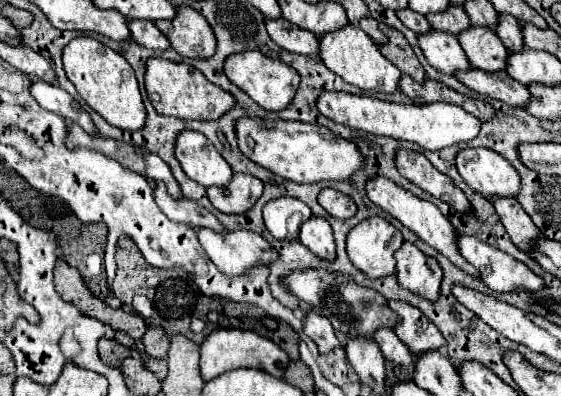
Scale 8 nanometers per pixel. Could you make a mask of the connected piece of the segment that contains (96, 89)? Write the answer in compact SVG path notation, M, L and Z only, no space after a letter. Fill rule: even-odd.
M74 38L64 48L64 70L84 102L108 124L122 130L140 130L146 122L146 108L138 90L138 80L124 56L94 38Z

